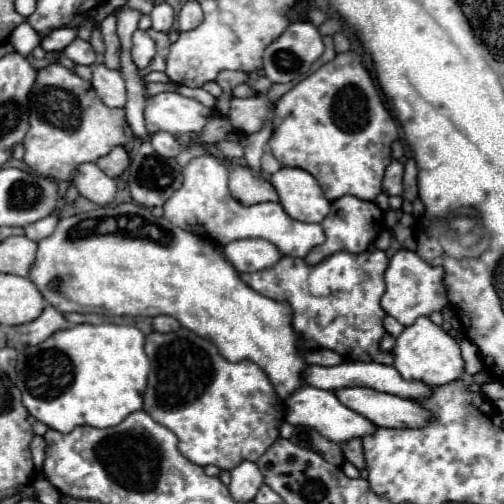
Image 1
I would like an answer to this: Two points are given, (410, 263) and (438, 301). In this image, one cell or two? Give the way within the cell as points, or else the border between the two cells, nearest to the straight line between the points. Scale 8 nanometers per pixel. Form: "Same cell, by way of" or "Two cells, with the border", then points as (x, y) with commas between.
Same cell, by way of (429, 294)

